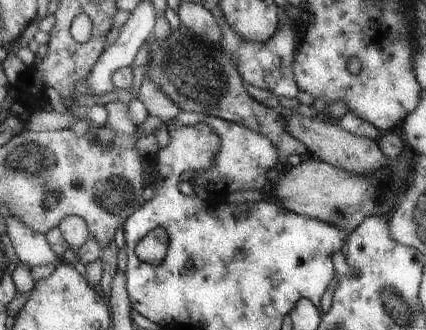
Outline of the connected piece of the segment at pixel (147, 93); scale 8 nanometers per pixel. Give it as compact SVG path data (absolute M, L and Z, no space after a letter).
M145 75L138 92L138 99L145 105L149 116L157 116L159 120L167 123L169 120L178 118L181 112L178 106L173 104L163 91L151 82L151 78Z

